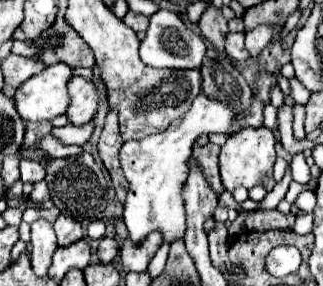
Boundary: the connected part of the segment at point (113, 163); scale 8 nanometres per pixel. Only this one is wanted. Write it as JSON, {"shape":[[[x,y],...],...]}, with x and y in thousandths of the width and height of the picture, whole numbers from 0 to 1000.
{"shape":[[[341,381],[328,402],[328,430],[322,430],[310,493],[303,493],[303,535],[310,535],[322,584],[334,591],[341,619],[347,619],[347,647],[359,661],[365,703],[384,703],[384,682],[396,668],[396,640],[390,640],[372,570],[365,570],[365,535],[372,535],[378,500],[384,500],[384,486],[365,458],[365,395]]]}

